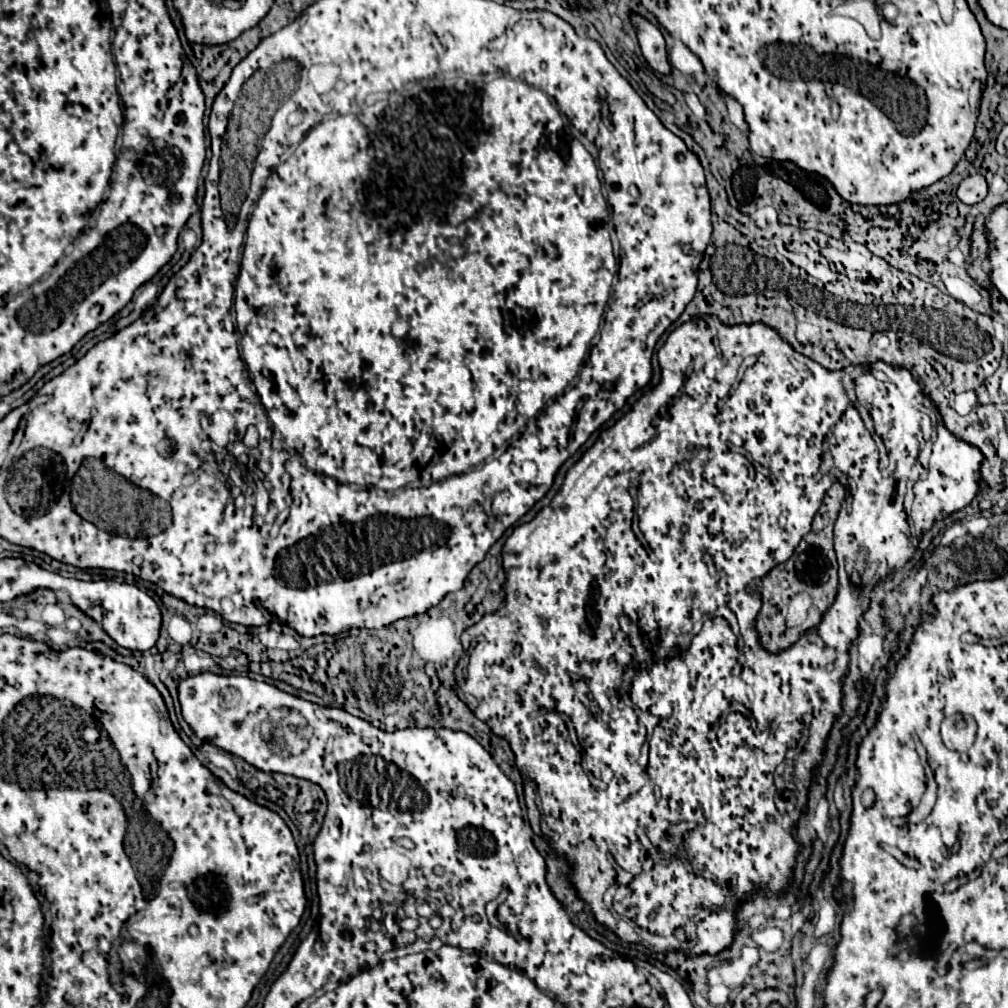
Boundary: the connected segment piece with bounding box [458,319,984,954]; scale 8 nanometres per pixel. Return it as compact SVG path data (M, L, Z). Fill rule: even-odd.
M698 319L698 320L691 320L691 321L688 321L688 322L686 322L686 323L684 323L684 324L682 324L682 325L680 325L680 326L678 326L678 328L676 328L676 332L670 332L670 336L668 336L668 338L666 338L666 342L664 342L664 346L662 346L662 348L660 348L660 350L658 350L658 362L660 362L660 368L662 368L662 380L660 380L660 384L658 384L658 386L656 386L656 388L654 388L654 390L652 390L652 392L646 392L646 394L644 394L644 396L642 396L642 398L640 398L640 400L638 400L638 402L636 402L636 404L634 404L634 406L632 406L632 410L630 410L630 412L628 412L628 414L626 414L626 416L622 416L622 418L620 418L620 420L618 420L618 422L616 422L616 424L614 424L614 426L610 426L610 428L606 428L606 430L604 430L604 432L602 432L602 434L600 434L600 438L598 438L598 442L596 442L596 444L594 444L594 446L592 446L592 448L590 448L590 450L588 450L588 452L586 452L586 454L584 454L584 456L582 456L582 458L580 458L580 460L578 460L578 462L576 462L576 464L574 464L574 466L572 466L572 468L570 468L570 470L568 470L568 472L566 472L566 478L564 478L564 484L562 484L562 488L560 488L560 492L558 492L558 494L556 494L556 496L554 496L554 500L552 500L552 502L550 502L550 504L548 504L548 506L544 506L544 508L542 508L542 510L540 510L540 512L538 512L538 514L536 514L536 518L534 518L534 520L532 520L532 522L528 522L528 524L522 524L522 526L518 526L518 528L514 528L514 532L512 532L512 536L510 536L510 538L508 538L508 540L506 540L506 544L504 544L504 570L506 570L506 574L508 574L508 578L506 578L506 600L504 600L504 606L502 606L502 608L500 608L500 610L498 610L498 612L494 612L494 614L486 614L486 616L484 616L484 618L482 618L482 620L480 620L480 622L478 622L478 624L474 624L474 626L472 626L472 628L468 628L468 630L466 630L466 632L464 632L464 634L462 634L462 636L472 636L472 640L474 640L474 642L472 642L472 650L470 650L470 654L468 654L468 670L462 670L462 672L458 672L458 692L460 692L460 698L462 698L462 700L464 700L464 702L466 702L466 704L468 704L468 706L470 706L470 710L472 710L472 712L474 712L474 714L476 714L476 716L478 716L478 718L480 718L480 720L484 720L484 722L486 722L486 724L488 724L488 726L490 726L490 728L492 728L492 732L494 732L494 734L498 734L498 736L502 736L502 738L506 738L506 740L508 740L508 742L510 742L510 748L512 748L512 752L514 752L514 756L516 756L516 766L518 766L518 770L520 770L520 772L522 772L522 776L526 776L526 778L528 778L528 780L530 780L530 782L536 782L536 792L538 792L538 796L540 796L540 800L542 800L542 808L544 808L544 816L542 816L542 818L544 818L544 820L546 820L546 824L548 824L548 826L550 826L550 830L554 830L554 832L556 832L556 834L558 834L558 836L560 836L560 838L558 838L558 840L556 840L556 842L552 842L552 848L554 848L554 850L556 850L556 852L560 852L560 854L564 854L564 856L566 856L566 858L568 858L568 860L572 860L572 864L574 864L574 874L572 874L572 884L574 884L574 888L576 888L576 890L578 890L578 895L579 895L579 896L580 896L580 897L581 897L581 898L584 898L584 900L586 900L586 904L588 904L588 908L590 908L590 910L594 910L594 912L596 912L596 918L598 918L598 920L600 920L600 922L602 922L602 924L606 924L606 926L608 926L608 928L610 928L610 930L614 930L614 932L616 932L616 934L618 934L618 936L620 936L620 938L622 938L622 940L623 940L623 941L624 941L624 942L627 942L627 943L639 943L639 942L640 942L640 941L641 941L641 940L642 940L642 938L640 938L640 934L638 934L638 932L636 932L636 930L634 930L634 928L632 928L632 926L630 926L630 924L626 924L626 922L618 922L618 920L616 920L616 918L614 918L614 916L612 916L612 914L610 914L610 908L608 908L608 906L606 906L606 904L605 904L605 903L604 903L604 900L603 900L603 896L604 896L604 894L605 894L605 892L606 892L606 891L607 891L607 889L608 889L608 888L609 888L609 887L610 887L610 886L611 886L611 885L612 885L612 884L613 884L613 883L614 883L614 882L615 882L615 878L616 878L616 871L615 871L615 869L614 869L614 866L612 866L612 864L610 864L610 862L608 862L608 852L611 852L611 854L612 854L612 855L613 855L613 857L614 857L614 859L615 859L615 861L616 861L616 863L617 863L617 864L618 864L618 865L619 865L619 866L620 866L620 867L621 867L621 868L623 868L623 869L624 869L624 870L626 870L626 871L628 871L628 872L630 872L630 873L631 873L631 874L633 874L633 876L634 876L634 879L633 879L633 881L632 881L632 882L631 882L631 883L630 883L630 884L629 884L629 885L628 885L628 887L627 887L627 888L628 888L628 892L626 892L626 893L627 893L627 894L629 894L629 895L623 895L623 896L622 896L622 895L617 895L617 891L616 891L616 893L615 893L615 895L614 895L614 897L613 897L613 908L614 908L614 910L615 910L615 911L616 911L616 912L618 912L618 913L619 913L619 914L620 914L620 915L622 915L622 916L625 916L625 917L626 917L626 918L628 918L628 919L629 919L629 920L632 920L632 921L633 921L633 922L635 922L635 923L636 923L636 924L637 924L637 925L638 925L638 926L639 926L639 927L640 927L640 928L642 928L642 929L646 929L646 930L649 930L649 931L650 931L650 932L651 932L651 933L652 933L652 934L658 934L658 936L662 936L662 938L666 938L666 936L676 936L676 938L678 938L678 942L680 942L680 944L678 944L678 948L682 948L682 950L688 950L688 948L690 948L690 946L692 946L692 942L690 942L690 944L688 944L688 938L686 938L686 936L684 936L684 930L682 930L682 926L684 926L684 924L686 924L686 922L688 922L688 920L692 920L692 918L694 918L694 916L696 916L696 914L698 914L698 912L700 912L700 910L704 910L704 918L696 918L696 924L694 924L694 930L696 930L696 944L694 944L694 946L692 946L692 948L690 948L690 950L688 950L688 952L690 952L690 954L702 954L702 952L710 952L710 954L716 954L716 952L720 952L720 950L724 950L724 948L726 948L726 946L730 946L730 942L732 942L732 936L734 936L734 928L736 928L736 918L734 918L734 904L738 904L738 902L740 902L740 900L744 900L744 898L750 898L750 894L752 894L752 892L754 892L754 890L756 890L756 888L764 888L764 890L766 890L766 894L768 894L768 896L774 896L774 894L780 894L780 892L782 892L782 890L784 890L784 888L786 888L786 886L788 886L788 880L790 880L790 872L792 872L792 866L794 866L794 858L796 858L796 852L798 852L798 844L796 844L796 840L794 840L794 838L792 838L792 834L790 834L790 828L792 828L792 824L794 824L794 822L796 822L796 818L798 818L798 816L800 816L800 815L801 815L801 813L803 813L803 812L804 812L804 809L805 809L805 805L806 805L806 803L807 803L807 799L808 799L808 798L807 798L807 797L808 797L808 790L809 790L809 788L810 788L810 785L811 785L811 783L812 783L812 780L813 780L813 774L812 774L812 773L813 773L813 771L814 771L814 769L815 769L815 767L816 767L816 766L818 766L818 765L819 765L819 764L820 764L820 763L821 763L821 761L822 761L822 758L823 758L823 752L824 752L824 751L823 751L823 750L824 750L824 748L825 748L825 745L826 745L826 742L827 742L827 738L828 738L828 733L829 733L829 732L830 732L830 730L831 730L831 728L832 728L832 725L833 725L833 723L834 723L834 719L835 719L835 718L836 718L836 717L837 717L837 716L839 716L839 715L840 715L840 714L841 714L841 713L842 713L842 711L843 711L843 709L842 709L842 705L841 705L841 700L842 700L842 699L841 699L841 696L842 696L842 676L844 676L844 670L846 670L846 662L848 662L848 646L850 646L850 642L852 642L852 638L854 638L854 636L856 636L856 632L858 632L858 630L856 630L856 624L858 624L858 620L860 620L860 618L862 618L862 612L860 612L860 606L858 606L858 610L856 610L856 608L848 608L848 606L852 606L852 604L858 604L858 602L856 602L856 598L854 598L854 594L852 594L852 586L848 586L848 585L850 585L850 578L852 578L852 582L854 582L854 584L856 584L856 586L858 586L858 590L856 590L856 592L858 592L858 598L860 598L860 602L864 602L864 606L866 606L866 600L862 600L862 598L866 598L866 596L862 596L862 592L868 592L868 590L872 590L872 584L876 584L876 582L878 582L878 580L880 580L880 578L888 578L888 576L890 576L890 572L892 572L892 570L894 570L894 568L900 568L900 566L902 566L902 564L906 564L906 560L908 560L908 558L912 558L912 554L914 554L914 542L912 542L912 530L908 530L908 526L910 526L910 524L908 524L908 516L906 516L906 510L904 510L904 496L906 496L906 484L908 484L908 480L912 480L912 482L914 482L914 502L913 502L913 505L912 505L912 510L911 510L911 513L910 513L910 517L912 517L912 521L913 521L913 524L915 524L915 528L916 528L916 530L917 530L917 532L918 532L918 534L916 534L916 536L918 536L918 540L919 540L919 541L920 541L920 540L921 540L921 538L922 538L922 534L923 534L923 532L924 532L924 531L926 531L926 530L929 530L929 529L930 529L930 528L931 528L931 527L932 527L932 525L933 525L933 523L934 523L934 522L935 522L935 521L938 521L938 520L942 520L942 519L944 519L944 516L948 516L948 514L952 514L952 512L956 512L956 510L960 510L960 508L964 508L964 506L968 506L968 504L970 504L970 502L972 502L972 498L974 498L974 496L976 496L976 492L978 492L978 466L980 466L980 462L982 462L982 458L984 458L984 456L982 456L982 454L980 454L980 450L976 450L976 448L970 448L970 446L968 446L968 444L964 444L964 442L962 442L962 440L958 440L958 438L956 438L956 436L952 436L952 434L950 434L950 432L948 432L948 430L946 430L946 428L944 428L944 426L942 426L942 424L938 424L938 426L936 426L936 440L934 440L934 444L932 444L932 460L930 460L930 466L928 466L928 478L926 478L926 480L920 480L920 478L912 478L912 476L916 476L916 474L914 474L914 472L916 472L916 466L918 466L918 460L916 460L916 458L918 458L918 446L922 446L922 444L926 444L926 440L930 440L930 436L932 436L932 432L934 432L934 426L932 426L932 420L930 420L930 418L928 418L928 416L926 416L926 414L922 414L922 412L918 412L918 410L916 410L916 404L930 404L930 402L928 402L928 398L924 398L924 396L922 396L922 386L920 386L920 384L918 384L918 382L916 382L916 380L914 380L914 378L912 378L912 374L910 374L910 372L908 372L908 370L904 370L904 368L890 368L890 366L888 366L888 372L890 372L890 378L888 378L888 380L886 380L886 382L880 382L880 380L876 380L876 378L874 378L874 376L872 376L872 374L868 374L868 372L866 372L866 374L864 374L864 376L862 376L862 378L858 378L858 382L856 382L856 394L858 394L858 400L860 400L860 404L862 404L862 406L866 406L866 408L868 408L868 410L870 410L870 414L872 414L872 420L874 420L874 424L876 424L876 434L878 434L878 436L880 436L880 438L882 438L882 442L884 442L884 446L886 446L886 450L888 450L888 468L880 468L880 450L878 450L878 448L876 448L876 442L874 442L874 438L872 438L872 434L870 434L870 432L868 432L868 430L866 430L866 426L864 426L864 422L862 422L862 420L860 420L860 422L850 422L850 420L846 420L846 408L840 408L840 406L838 406L838 400L836 400L836 390L834 390L834 392L832 392L832 390L830 390L830 388L832 388L832 386L830 386L830 376L836 376L836 372L830 372L830 370L824 370L824 368L822 368L822 366L820 366L820 364L816 364L816 362L812 362L812 360L810 360L810 358L806 358L806 356L802 356L802 354L798 354L798 352L794 352L794 350L792 350L792 348L790 348L790 346L788 346L788 344L786 344L786 342L784 342L784 340L782 340L782 338L780 338L780 336L778 336L778 334L776 334L776 332L774 332L774 330L772 330L772 328L768 328L768 326L764 326L764 324L752 324L752 326L724 326L724 324L722 324L722 322L718 322L718 342L720 342L720 354L716 354L716 350L714 350L714 346L712 346L712 340L710 340L710 334L708 334L708 328L704 328L704 321L703 321L703 320L701 320L701 319ZM748 354L760 354L760 356L758 356L758 362L756 362L756 364L754 364L754 366L752 366L752 368L748 368L748 370L746 370L746 374L744 374L744 378L742 378L742 384L738 384L738 390L734 390L734 392L730 392L730 390L732 390L732 386L734 386L734 382L736 382L736 376L738 376L738 368L740 368L740 364L742 364L742 362L744 362L744 358L746 358L746 356L748 356ZM828 432L832 432L832 440L830 440L830 452L832 452L832 458L834 458L834 462L836 462L836 466L834 466L834 468L838 468L838 472L840 472L840 474L838 474L838 476L836 476L836 470L834 470L834 478L832 478L832 476L830 476L830 480L828 480L828 478L824 478L824 476L820 476L820 474L818 474L818 468L820 468L820 446L822 446L822 440L824 440L824 438L826 438L826 434L828 434ZM842 474L844 474L844 476L848 476L848 478L850 478L850 480L852 480L852 484L854 484L854 486L856 486L856 488L854 488L854 492L852 492L852 494L854 494L854 496L852 496L852 504L850 504L850 512L846 512L846 510L844 510L844 512L842 512L842 514L840 514L840 520L838 520L838 522L836 522L836 538L834 538L834 548L836 548L836 557L837 557L837 561L838 561L838 566L839 566L839 567L838 567L838 577L839 577L839 585L846 585L846 588L840 588L840 590L838 590L838 598L836 598L836 602L834 602L834 606L832 606L832 608L830 608L830 610L828 610L828 612L826 612L826 616L824 616L824 620L822 620L822 624L820 624L820 626L816 626L816 628L814 628L814 630L808 630L808 632L806 632L806 634L804 634L804 636L802 636L802 638L812 638L812 642L810 642L810 640L798 640L798 642L796 642L796 644L794 644L794 646L790 646L790 648L788 648L788 650L784 650L784 654L766 654L766 650L762 650L762 646L760 646L760 644L758 644L758 640L756 640L756 634L754 634L754 627L755 627L755 622L756 622L756 614L758 614L758 610L760 610L760 596L758 596L758 594L756 594L756 592L754 592L754 590L750 590L750 588L752 588L752 586L750 586L750 584L752 584L752 582L756 582L756 580L758 580L758 578L762 578L762 576L764 576L764 574L768 574L768 572L770 572L770 570L772 570L772 568L774 568L774 566L776 566L776 564L780 564L780 562L786 562L786 560L788 560L788 558L790 558L790 556L792 556L792 548L796 548L796 546L798 546L798 542L800 542L800 540L802 540L802 536L806 536L806 534L808 534L808 532L810 532L810 524L812 524L812 518L814 518L814 514L816 514L816 512L818 512L818 508L820 508L820 504L822 504L822 498L824 498L824 494L826 494L826 490L828 490L828 488L830 488L830 484L832 484L832 482L834 482L834 480L836 480L836 478L840 478L840 476L842 476ZM630 486L634 486L634 488L636 488L636 494L638 494L638 520L640 520L640 530L650 530L650 532L646 532L646 542L648 542L648 546L650 546L650 550L648 550L648 552L646 552L646 548L644 548L644 546L642 546L642 542L640 542L640 540L636 540L636 536L634 536L634 532L632 532L632 496L630 496ZM706 552L708 552L708 556L710 556L710 558L712 558L712 564L714 564L714 572L712 572L712 570L710 570L710 568L708 568L708 564L706 564L706 562L704 562L704 554L706 554ZM720 606L726 606L726 608L728 608L728 610L732 610L732 612L734 612L734 614L736 614L736 618L738 618L738 624L739 624L739 626L740 626L740 635L741 635L741 637L742 637L742 640L743 640L743 644L742 644L742 648L741 648L741 652L742 652L742 654L743 654L743 656L744 656L744 659L745 659L745 660L744 660L744 662L742 662L742 672L740 672L740 674L738 674L738 676L734 676L734 674L732 674L732 666L734 666L734 662L736 662L736 656L738 656L738 644L736 644L736 642L738 642L738 638L736 638L736 636L734 636L734 634L732 634L732 628L730 628L730 624L728 624L728 620L726 620L726 618L722 618L722 616L718 616L718 614L716 614L716 612L718 612L718 608L720 608ZM590 612L602 612L602 616L608 616L608 614L610 614L610 612L612 612L612 618L602 618L602 620L598 620L598 622L588 622L588 616L590 616ZM622 612L624 612L624 614L626 614L626 616L628 616L628 618L630 618L630 620L632 620L632 622L634 622L634 624L636 624L636 626L638 626L638 630L640 630L640 634L642 634L642 638L644 638L644 640L646 640L646 646L648 646L648 650L652 650L652 656L650 656L650 660L652 660L652 662L654 662L654 666L648 666L648 662L642 662L642 664L640 664L640 666L638 666L638 678L636 678L636 682L634 682L634 688L632 688L632 690L634 690L634 704L636 704L636 706L638 706L638 708L640 708L640 710L646 710L646 711L648 711L648 712L649 712L649 713L650 713L650 714L653 714L653 715L654 715L654 716L658 716L658 718L660 718L660 724L658 724L658 726L656 726L656 728L654 728L654 734L652 734L652 738L650 738L650 756L648 756L648 764L646 764L646 768L644 768L644 772L642 772L642 768L640 768L640 764L638 764L638 756L640 756L640 750L642 750L642 744L644 744L644 740L646 740L646 728L644 728L644 724L642 724L642 722L640 722L640 720L638 720L638 716L636 716L636 714L634 714L634 710L632 710L632 708L630 708L630 706L624 706L624 704L622 704L622 702L620 702L620 698L618 698L618 694L616 694L616 684L618 684L618 682L620 682L620 678L622 678L622 668L624 668L624 666L626 666L626 664L628 664L628 662L630 662L630 654L632 654L632 648L630 648L630 646L628 646L628 640L624 640L624 634L622 634L622 630L620 630L620 616L622 616ZM662 630L672 630L672 632L686 632L686 634L688 634L688 636L692 636L692 640L690 640L690 646L688 646L688 648L686 648L686 650L680 650L680 648L676 648L676 656L674 656L674 658L660 658L660 656L656 656L656 650L658 650L658 642L660 642L660 632L662 632ZM536 664L538 664L538 666L540 666L540 668L542 668L542 670L544 670L544 672L536 672ZM732 702L740 702L740 704L744 704L744 706L746 706L746 708L748 708L748 710L750 710L750 714L752 714L752 716L754 716L754 720L756 720L756 722L764 722L764 726L760 726L760 730L752 730L752 728L750 728L750 722L748 722L748 718L744 718L744 716L742 716L742 714L740 714L740 712L730 712L730 714L728 714L728 718L726 718L726 720L724 720L724 722L722 722L722 724L720 724L720 716L722 716L722 712L724 712L724 710L728 710L728 708L730 708L730 704L732 704ZM806 712L809 712L809 713L810 713L810 714L813 714L813 713L814 713L814 716L813 716L813 718L814 718L814 719L812 719L812 720L811 720L811 722L810 722L810 726L811 726L811 727L809 727L809 734L810 734L810 735L809 735L809 737L808 737L808 741L807 741L807 743L806 743L806 744L805 744L805 746L804 746L804 750L805 750L805 751L804 751L804 750L802 750L802 752L801 752L801 754L800 754L800 756L799 756L799 757L798 757L798 758L797 758L797 759L796 759L796 760L795 760L795 768L794 768L794 772L793 772L793 775L794 775L794 776L795 776L795 778L796 778L796 788L795 788L795 790L796 790L796 791L797 791L797 792L800 792L800 791L801 791L801 793L795 793L795 797L796 797L796 799L799 799L799 808L794 808L794 810L792 810L792 812L780 812L780 810L778 810L778 806L776 806L776 802L774 802L774 796L776 796L776 794L778 794L778 788L776 788L776 784L774 784L774 772L776 772L776 770L778 770L778 766L782 766L782 764L784 764L784 759L785 759L785 756L786 756L786 750L788 750L788 748L790 748L790 746L792 746L792 744L796 744L796 742L798 742L798 738L800 738L800 732L802 732L802 728L804 728L804 724L802 724L802 716L804 716L804 714L806 714ZM562 716L568 716L568 718L570 718L570 720L572 720L572 724L574 724L574 728L576 728L576 732L578 732L578 734L577 734L577 737L578 737L578 740L579 740L579 741L580 741L580 746L581 746L581 750L582 750L582 753L583 753L583 755L584 755L584 759L585 759L585 761L586 761L586 762L587 762L587 768L588 768L588 770L589 770L589 771L590 771L590 772L592 772L592 774L598 774L598 776L600 776L600 778L602 778L602 782L606 782L606 790L596 790L596 788L592 788L592 786L590 786L590 780L588 780L588 776L586 776L586 774L584 774L584 770L582 770L582 766L580 766L580 760L574 760L574 746L572 746L572 742L570 742L570 738L568 738L568 730L566 730L566 722L564 722L564 720L562 720ZM712 730L722 730L722 732L714 732L714 734L716 734L716 736L712 736L712 740L710 740L710 747L711 747L711 749L712 749L712 758L708 758L708 760L700 760L700 740L708 740L708 736L710 736L710 732L712 732ZM730 744L732 744L732 758L730 758L730 760L732 760L732 762L730 762L730 760L726 760L726 754L728 754L728 746L730 746ZM632 815L639 815L639 817L638 817L638 821L640 821L640 828L646 828L646 826L652 826L652 824L662 824L662 826L670 826L670 824L672 824L672 822L680 822L680 820L690 820L690 818L698 818L698 822L696 822L696 824L698 824L698 826L696 826L696 828L692 828L692 830L690 830L690 832L688 832L688 833L687 833L687 834L688 834L688 836L686 836L686 837L685 837L685 839L684 839L684 852L686 852L686 858L687 858L687 859L686 859L686 860L688 860L688 861L689 861L689 862L688 862L688 870L686 870L686 874L680 874L680 876L676 876L676 875L675 875L675 874L676 874L676 873L675 873L675 870L676 870L676 868L684 868L684 866L682 866L682 864L680 864L680 862L672 862L672 863L670 863L670 864L668 864L668 865L662 865L662 864L655 864L655 865L654 865L654 867L653 867L653 868L652 868L652 869L651 869L651 871L650 871L650 872L649 872L649 873L646 873L646 874L644 874L644 875L643 875L643 874L641 874L641 873L642 873L642 864L641 864L641 863L639 863L639 862L638 862L638 861L634 861L634 860L633 860L633 858L631 858L631 857L628 857L628 858L626 858L626 860L625 860L625 856L647 856L647 855L648 855L648 853L647 853L647 851L646 851L646 850L645 850L645 849L644 849L644 848L643 848L643 846L642 846L642 844L641 844L641 843L640 843L640 841L635 841L635 840L639 840L639 838L638 838L638 836L637 836L637 835L636 835L636 833L634 833L634 832L636 832L636 829L637 829L637 827L638 827L638 825L637 825L637 824L638 824L638 822L637 822L637 820L636 820L636 819L635 819L635 818L634 818L634 817L633 817L633 816L632 816ZM630 842L631 842L631 843L632 843L632 844L633 844L633 843L635 843L635 845L636 845L636 847L637 847L637 848L636 848L636 849L635 849L635 851L634 851L634 848L633 848L633 847L632 847L632 848L631 848L631 847L630 847ZM722 876L726 876L726 878L724 878L724 880L726 880L726 884L728 884L728 886L730 886L730 890L732 890L732 892L734 892L734 894L732 894L732 904L730 904L730 900L728 900L728 904L722 904L722 906L720 906L720 902L724 902L724 894L720 894L720 890L716 890L716 886L712 886L712 882L704 882L704 878L708 878L708 880L714 880L714 882L716 882L716 884L720 884L720 882L718 882L718 878L722 878Z

